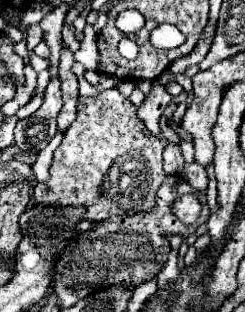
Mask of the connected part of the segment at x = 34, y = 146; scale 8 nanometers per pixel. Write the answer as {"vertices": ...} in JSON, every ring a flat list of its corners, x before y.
{"vertices":[[52,79,46,87,42,107,16,125,16,147,24,153,40,153,56,135,56,117,62,109,60,81]]}

